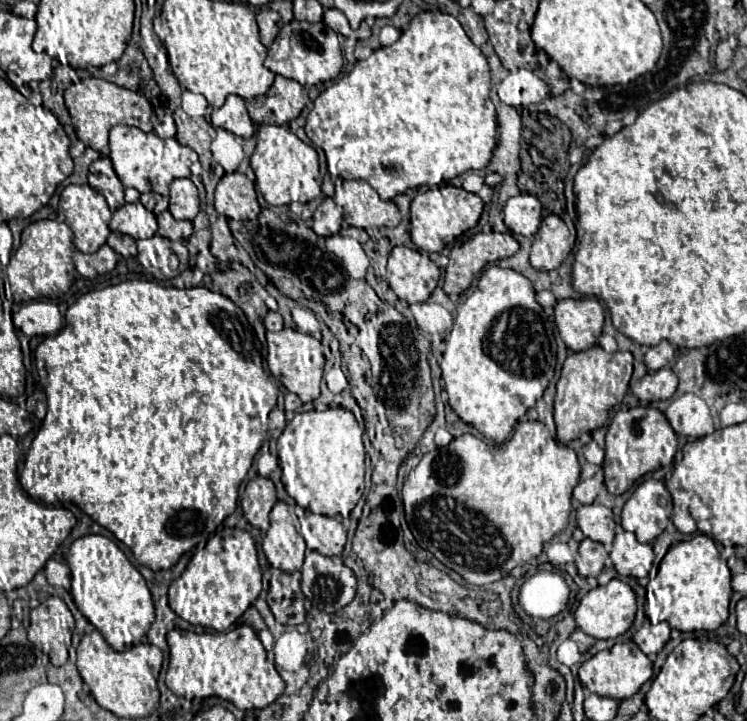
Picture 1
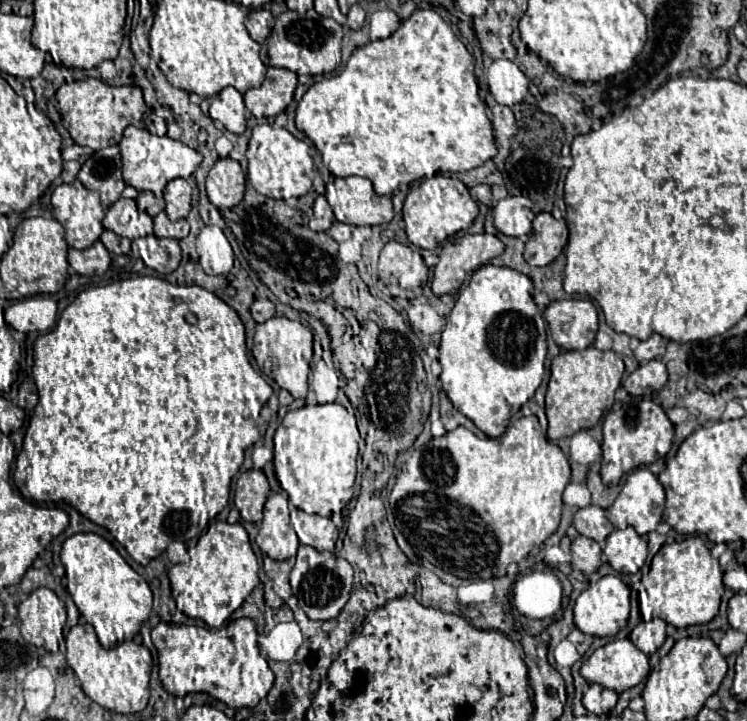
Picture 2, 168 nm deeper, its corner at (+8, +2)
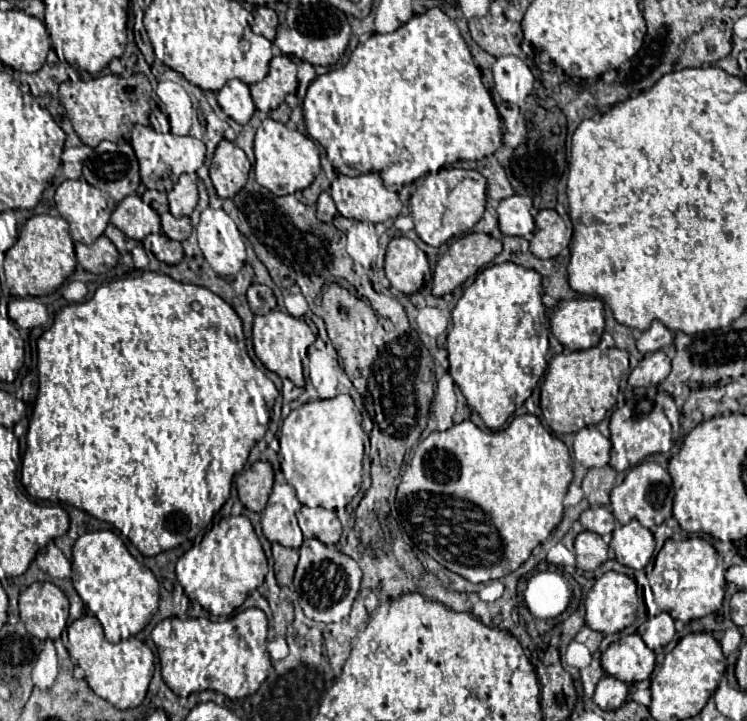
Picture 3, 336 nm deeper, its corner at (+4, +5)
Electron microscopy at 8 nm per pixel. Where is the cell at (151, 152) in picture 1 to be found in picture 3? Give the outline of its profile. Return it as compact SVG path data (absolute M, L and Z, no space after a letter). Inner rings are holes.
M134 126L132 128L132 140L130 140L138 164L140 164L140 180L148 190L160 190L160 192L168 192L178 178L186 172L192 174L196 172L204 160L206 160L206 146L202 140L194 138L194 136L174 136L174 134L160 134L150 126Z

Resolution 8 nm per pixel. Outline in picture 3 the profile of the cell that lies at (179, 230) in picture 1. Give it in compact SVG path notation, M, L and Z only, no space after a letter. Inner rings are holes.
M170 212L162 214L162 232L172 238L172 240L178 240L178 242L184 242L192 228L190 228L190 218L188 216L182 216L182 218L174 218Z

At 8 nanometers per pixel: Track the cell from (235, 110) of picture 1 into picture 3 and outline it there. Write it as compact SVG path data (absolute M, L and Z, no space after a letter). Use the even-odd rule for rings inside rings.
M230 80L226 86L218 92L218 104L220 108L238 124L248 124L248 120L254 114L254 102L250 98L250 90L240 80Z

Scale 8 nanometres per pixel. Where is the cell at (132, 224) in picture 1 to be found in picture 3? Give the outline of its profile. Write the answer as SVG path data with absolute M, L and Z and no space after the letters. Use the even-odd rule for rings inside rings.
M126 196L118 206L116 210L112 212L112 218L110 222L122 230L128 238L134 238L134 240L141 243L146 251L149 258L149 267L151 271L159 271L160 262L154 254L151 252L151 242L150 240L145 240L146 236L146 226L144 226L144 218L142 218L142 200L140 196Z

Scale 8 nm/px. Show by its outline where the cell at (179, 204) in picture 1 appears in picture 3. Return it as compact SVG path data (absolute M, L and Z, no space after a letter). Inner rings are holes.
M182 174L180 180L174 184L174 188L168 192L168 202L170 202L170 212L172 216L188 216L196 204L198 204L198 192L196 192L196 182L188 174Z

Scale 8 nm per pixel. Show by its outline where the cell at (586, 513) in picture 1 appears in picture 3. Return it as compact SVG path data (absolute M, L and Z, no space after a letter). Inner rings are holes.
M590 506L588 510L582 512L580 516L580 524L590 530L590 532L596 532L600 536L608 536L612 534L614 526L616 526L616 520L612 516L612 512L604 506Z

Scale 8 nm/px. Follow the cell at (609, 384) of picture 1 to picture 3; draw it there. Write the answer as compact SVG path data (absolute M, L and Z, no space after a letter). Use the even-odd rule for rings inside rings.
M588 348L578 352L556 354L548 364L548 374L542 386L542 414L554 434L578 432L584 426L598 424L604 420L606 412L616 406L618 386L622 372L629 368L628 354L620 348Z

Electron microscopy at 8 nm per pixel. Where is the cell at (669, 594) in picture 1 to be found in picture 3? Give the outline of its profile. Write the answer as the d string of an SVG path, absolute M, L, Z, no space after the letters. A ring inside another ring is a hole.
M698 536L680 540L680 542L666 540L666 544L662 546L662 550L658 552L658 556L654 560L654 570L647 576L651 593L643 592L648 614L655 616L664 611L668 612L674 620L682 620L684 624L688 624L696 618L704 618L704 616L716 612L724 600L724 586L726 586L724 572L726 572L726 566L710 542L706 542ZM666 568L670 568L670 578L672 578L674 570L680 572L680 582L678 582L676 590L668 590L668 586L660 580L660 576Z

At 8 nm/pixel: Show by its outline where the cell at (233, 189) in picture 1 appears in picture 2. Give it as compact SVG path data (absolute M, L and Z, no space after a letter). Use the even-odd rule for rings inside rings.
M220 157L206 177L206 191L216 207L234 207L244 197L246 175L238 161Z

